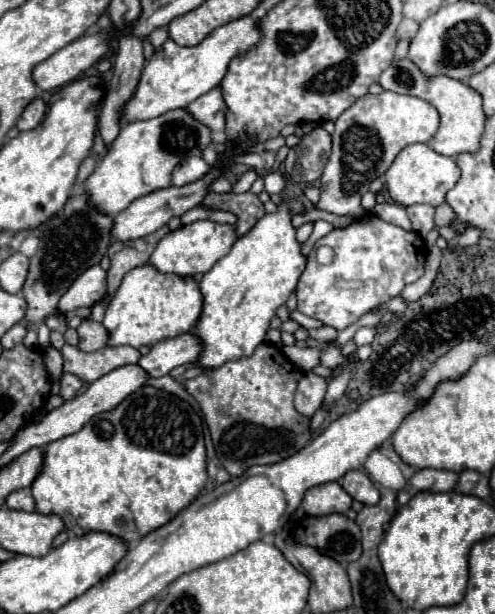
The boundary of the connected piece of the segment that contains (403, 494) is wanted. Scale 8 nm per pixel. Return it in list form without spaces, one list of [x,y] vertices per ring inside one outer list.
[[[419,469],[407,481],[407,485],[399,491],[397,503],[405,505],[419,491],[451,491],[451,489],[455,489],[457,481],[459,481],[459,475],[455,471],[447,471],[447,469]]]

